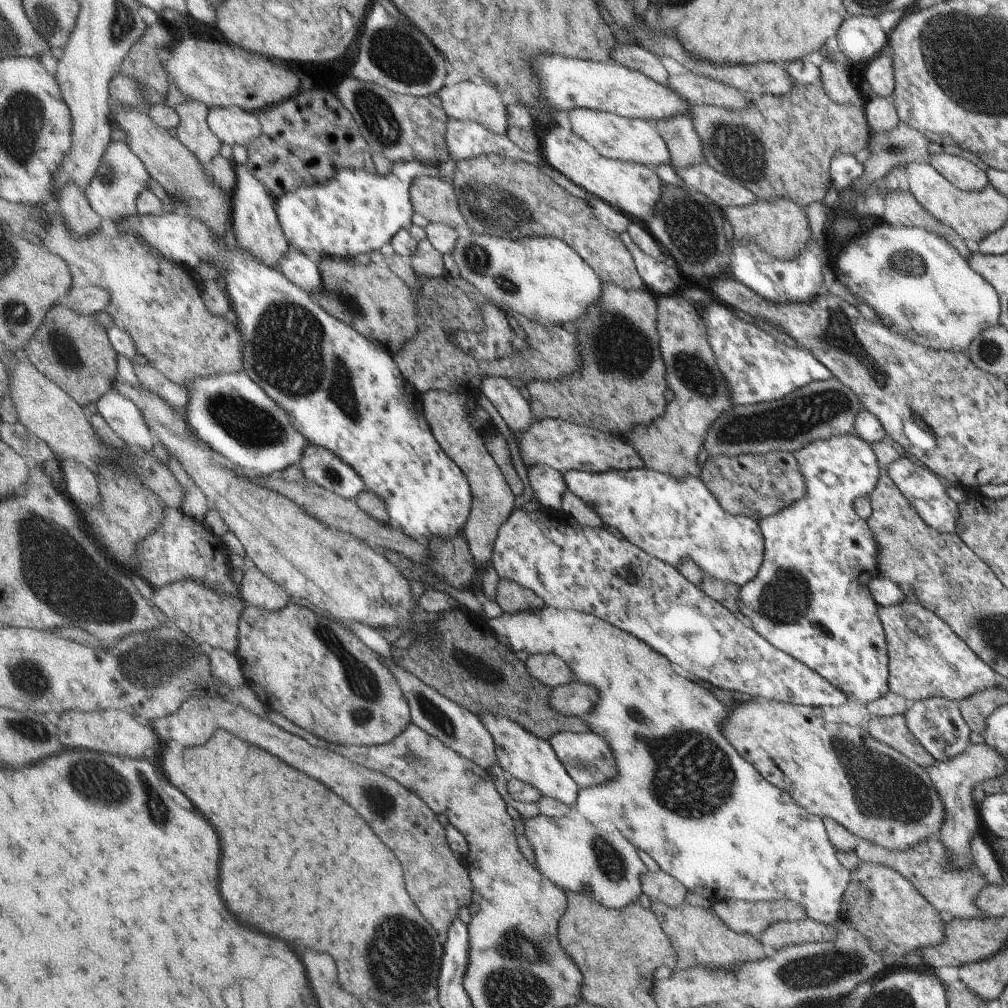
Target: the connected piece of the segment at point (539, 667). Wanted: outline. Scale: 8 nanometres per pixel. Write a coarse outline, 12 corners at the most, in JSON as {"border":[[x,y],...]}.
{"border":[[554,653],[530,655],[528,666],[550,688],[576,680]]}

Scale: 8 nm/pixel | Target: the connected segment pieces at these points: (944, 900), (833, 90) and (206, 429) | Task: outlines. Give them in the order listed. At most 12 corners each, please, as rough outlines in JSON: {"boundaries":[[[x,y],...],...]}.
{"boundaries":[[[940,837],[902,852],[858,842],[862,861],[897,870],[944,919],[978,919],[987,885],[955,869]],[[824,57],[819,84],[834,102],[862,105],[848,68]],[[246,370],[188,386],[188,422],[253,476],[310,445]]]}

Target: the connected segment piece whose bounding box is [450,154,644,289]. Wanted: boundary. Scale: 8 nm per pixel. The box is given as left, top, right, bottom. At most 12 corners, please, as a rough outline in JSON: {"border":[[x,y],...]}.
{"border":[[527,162],[456,163],[478,235],[554,237],[624,289],[643,280],[619,233]]}

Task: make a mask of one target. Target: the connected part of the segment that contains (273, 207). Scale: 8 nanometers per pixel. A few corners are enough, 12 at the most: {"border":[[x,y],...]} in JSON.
{"border":[[236,164],[232,226],[272,268],[292,250],[273,194]]}

